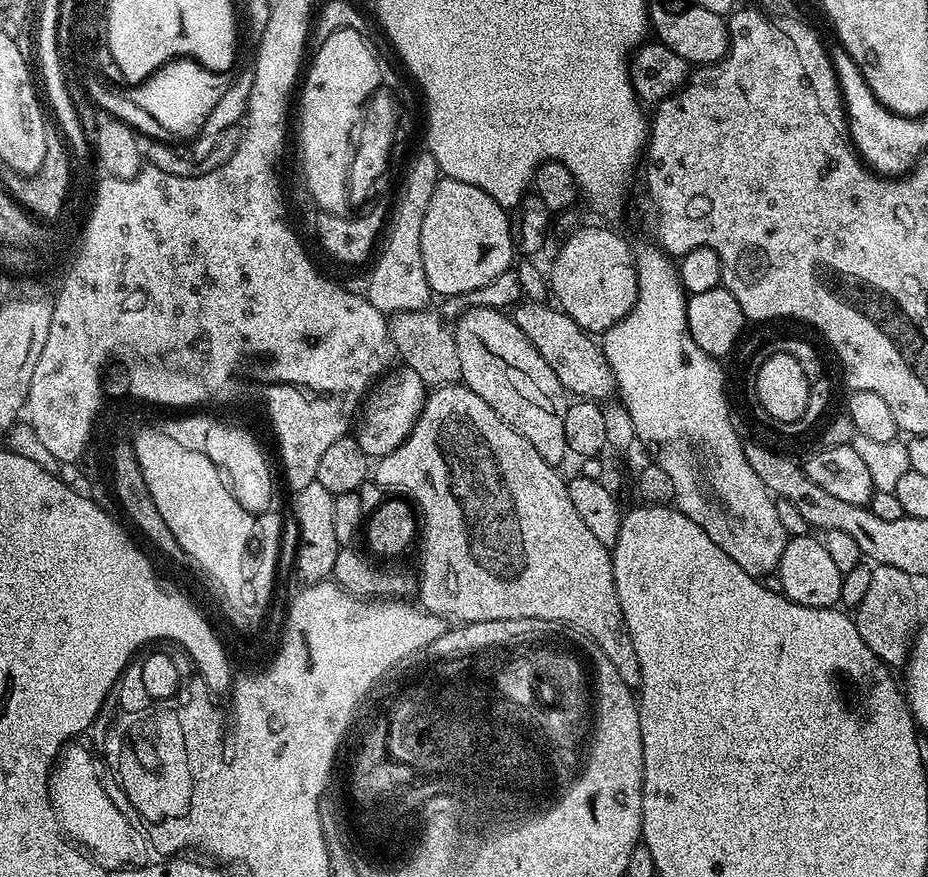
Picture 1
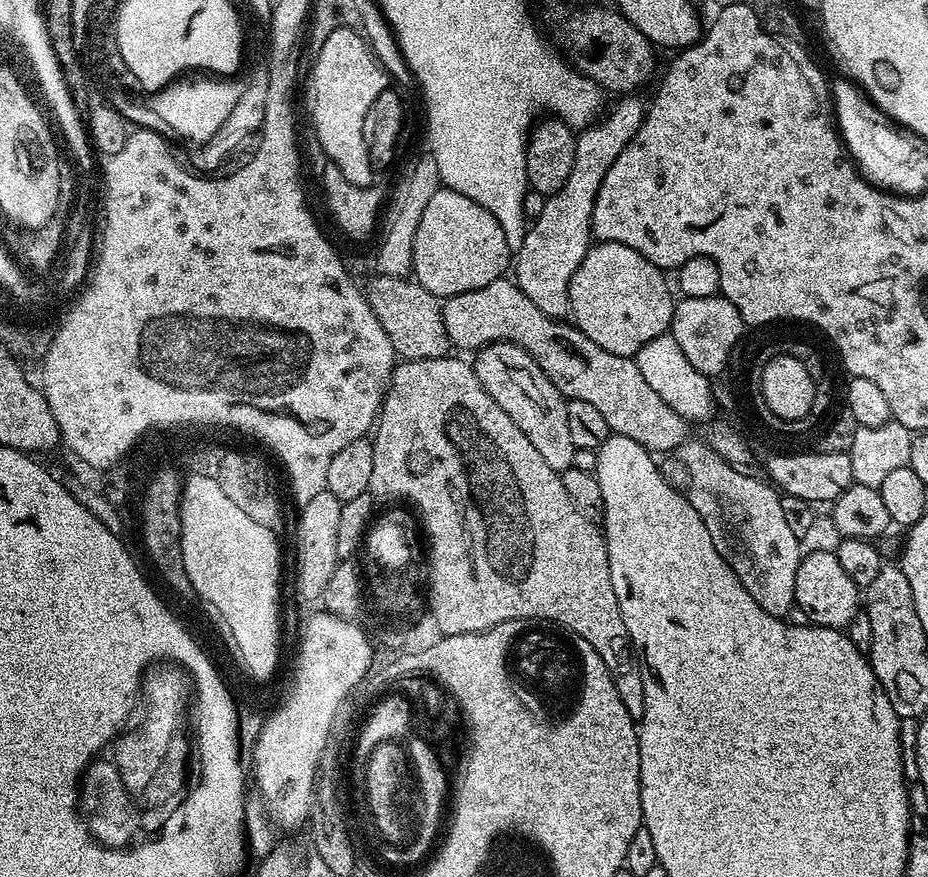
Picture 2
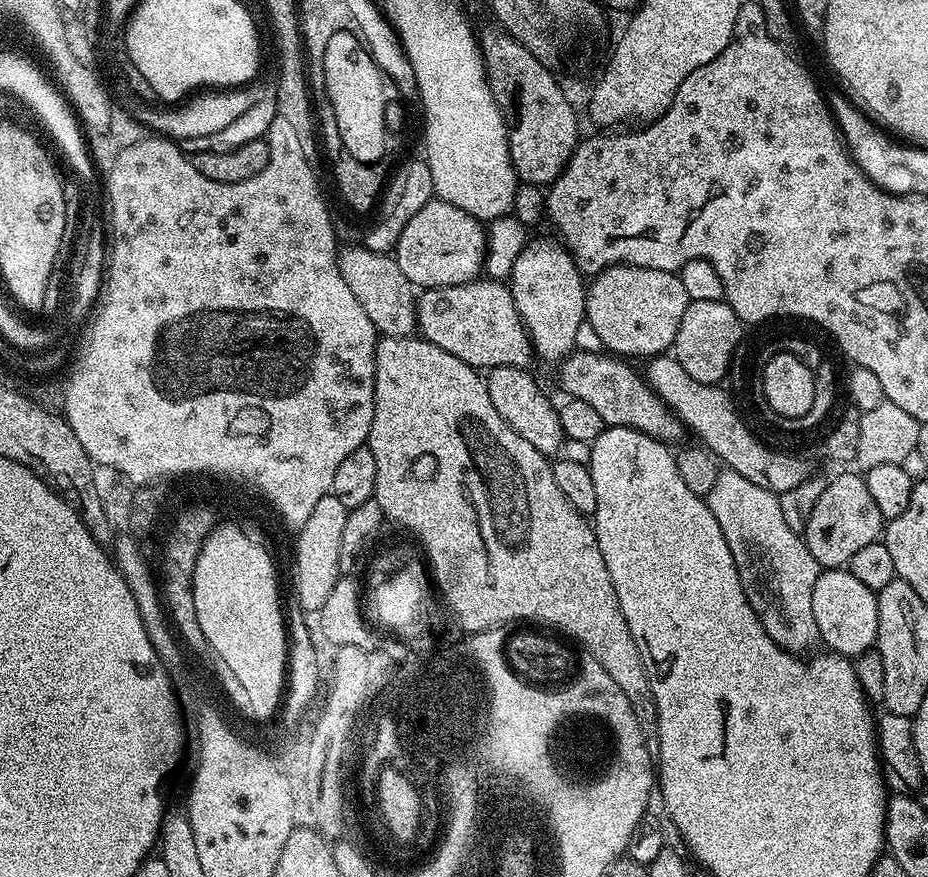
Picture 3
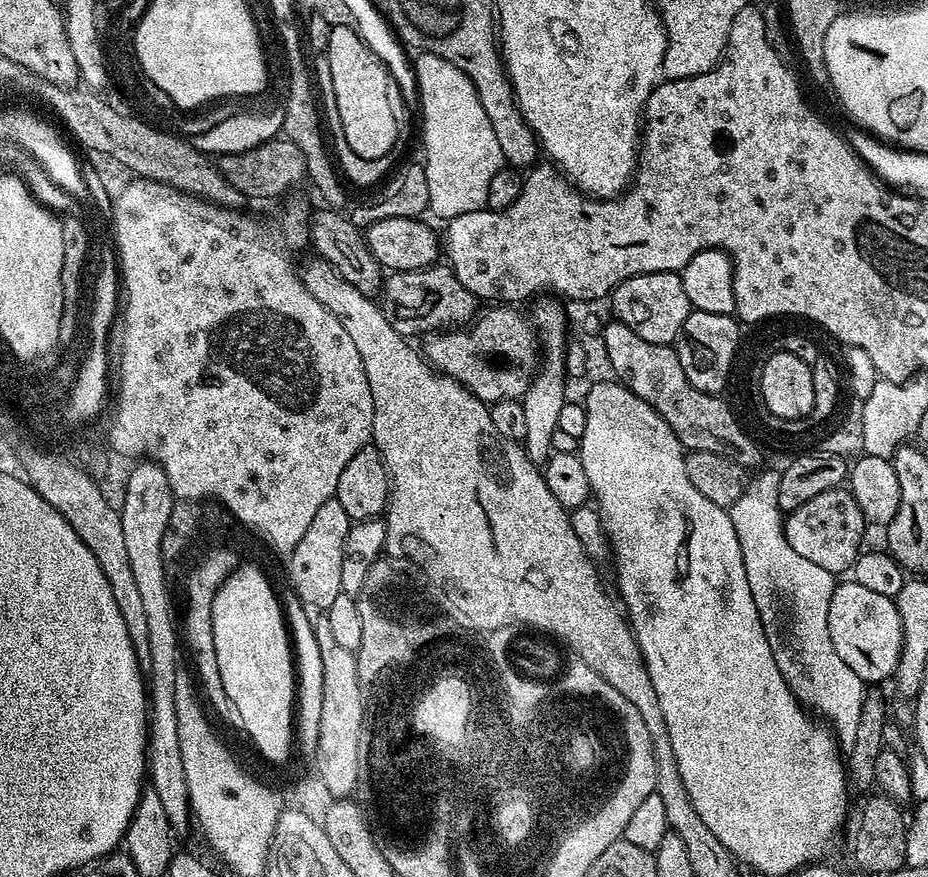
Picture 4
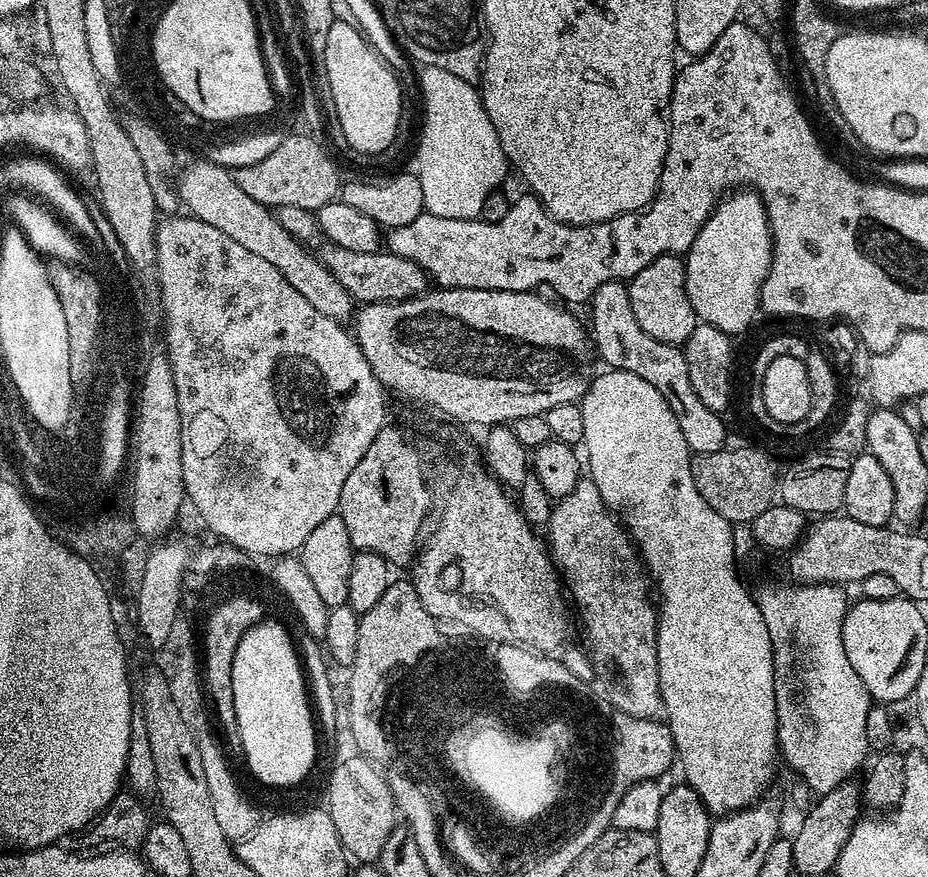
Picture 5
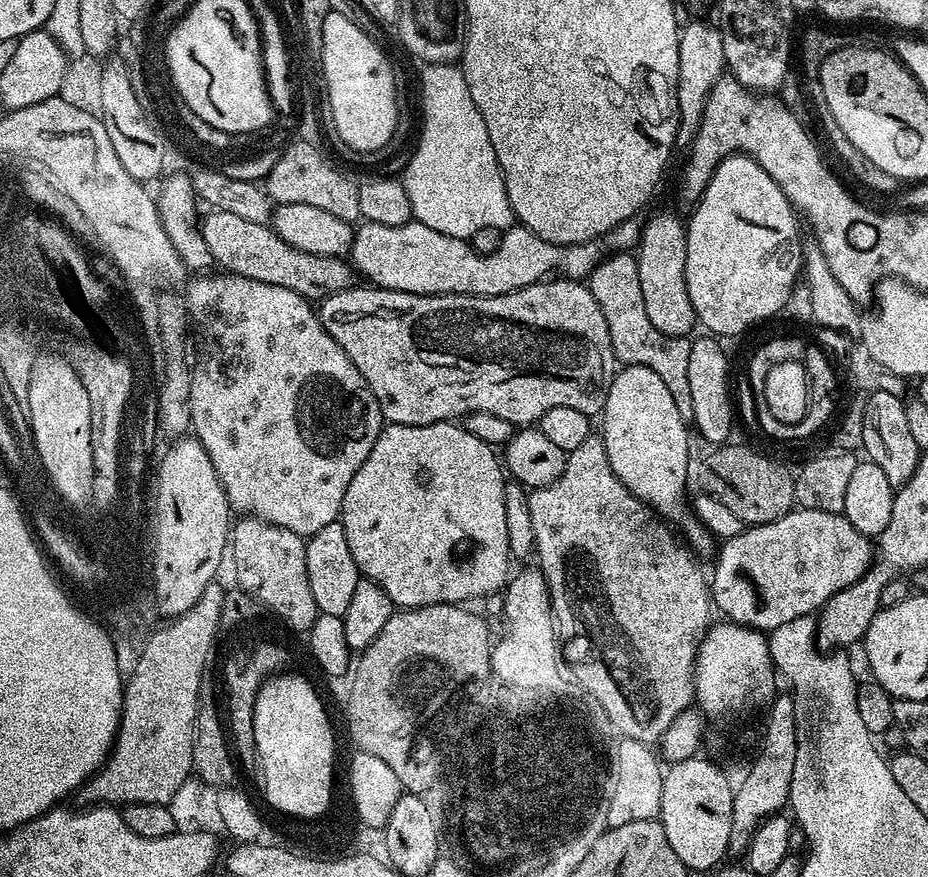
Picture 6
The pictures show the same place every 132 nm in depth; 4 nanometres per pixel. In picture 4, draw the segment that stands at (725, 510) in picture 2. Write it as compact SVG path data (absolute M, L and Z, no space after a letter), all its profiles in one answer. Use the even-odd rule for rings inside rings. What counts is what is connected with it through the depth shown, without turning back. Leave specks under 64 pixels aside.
M765 470L755 478L757 480L753 479L744 489L742 498L732 504L730 515L738 534L738 546L742 546L742 562L746 562L746 582L750 582L750 594L754 594L754 606L758 606L758 618L762 618L770 654L796 701L827 721L841 745L850 746L854 734L858 734L858 717L862 714L866 685L846 662L842 662L842 658L838 658L838 650L834 650L834 642L830 642L828 610L837 577L830 570L822 570L822 566L794 554L794 549L786 542L784 516L778 506L780 474Z

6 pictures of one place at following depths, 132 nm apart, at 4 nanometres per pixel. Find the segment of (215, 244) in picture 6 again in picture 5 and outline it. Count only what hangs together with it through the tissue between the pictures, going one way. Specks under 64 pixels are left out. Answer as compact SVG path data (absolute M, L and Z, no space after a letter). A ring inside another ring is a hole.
M324 246L318 255L322 263L346 286L353 301L361 305L390 302L391 300L412 300L416 296L423 296L430 288L430 277L418 266L418 262L407 260L387 250L374 252L355 252L335 246Z

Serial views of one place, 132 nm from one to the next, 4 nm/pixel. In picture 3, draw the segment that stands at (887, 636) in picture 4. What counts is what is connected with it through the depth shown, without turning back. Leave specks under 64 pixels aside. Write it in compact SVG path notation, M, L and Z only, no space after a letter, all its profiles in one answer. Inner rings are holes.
M844 568L821 571L818 582L814 582L814 622L818 622L820 640L828 643L838 656L855 658L869 651L876 643L878 630L878 602L876 593L871 592L854 574Z

